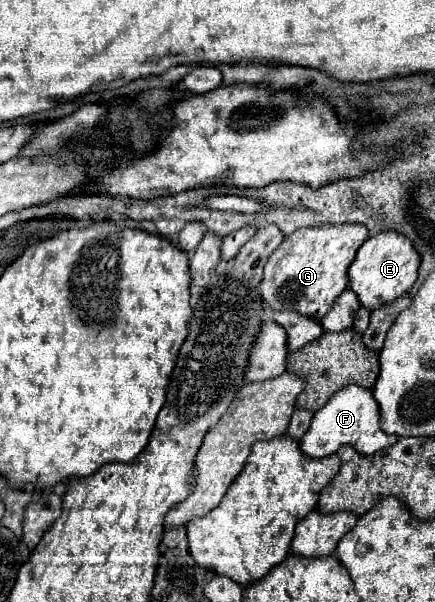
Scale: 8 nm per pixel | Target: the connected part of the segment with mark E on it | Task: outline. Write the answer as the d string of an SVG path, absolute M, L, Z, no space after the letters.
M379 232L369 236L357 250L357 258L349 266L349 288L359 296L361 306L373 310L383 302L391 302L409 292L417 280L417 268L419 254L415 252L415 246L411 246L411 240L399 232Z

